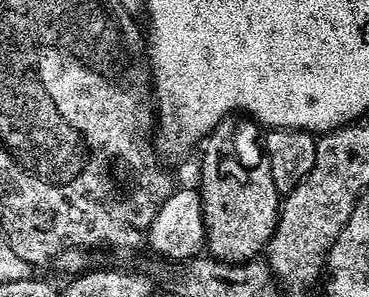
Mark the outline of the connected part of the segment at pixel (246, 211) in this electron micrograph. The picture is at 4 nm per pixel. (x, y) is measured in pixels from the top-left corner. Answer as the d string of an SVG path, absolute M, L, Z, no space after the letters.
M246 120L239 121L231 129L231 142L224 149L207 149L201 156L201 165L206 172L202 174L197 186L200 201L203 202L203 232L205 234L205 249L217 261L242 263L252 260L255 253L264 248L274 235L278 223L281 195L273 183L273 171L269 171L269 163L265 159L259 162L247 162L243 152L251 141L252 126Z

